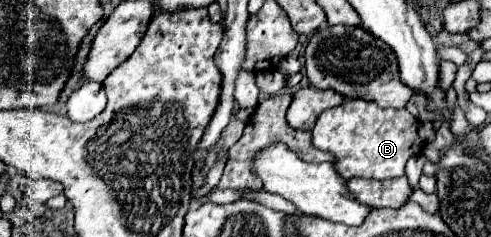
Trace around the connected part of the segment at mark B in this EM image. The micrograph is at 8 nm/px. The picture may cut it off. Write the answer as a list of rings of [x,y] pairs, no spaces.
[[[348,98],[344,100],[344,104],[320,114],[312,130],[312,144],[314,148],[332,152],[336,156],[336,170],[344,180],[400,178],[404,176],[404,166],[408,158],[412,154],[422,152],[424,148],[418,136],[418,118],[414,118],[406,108],[384,110],[374,102],[348,100]]]

